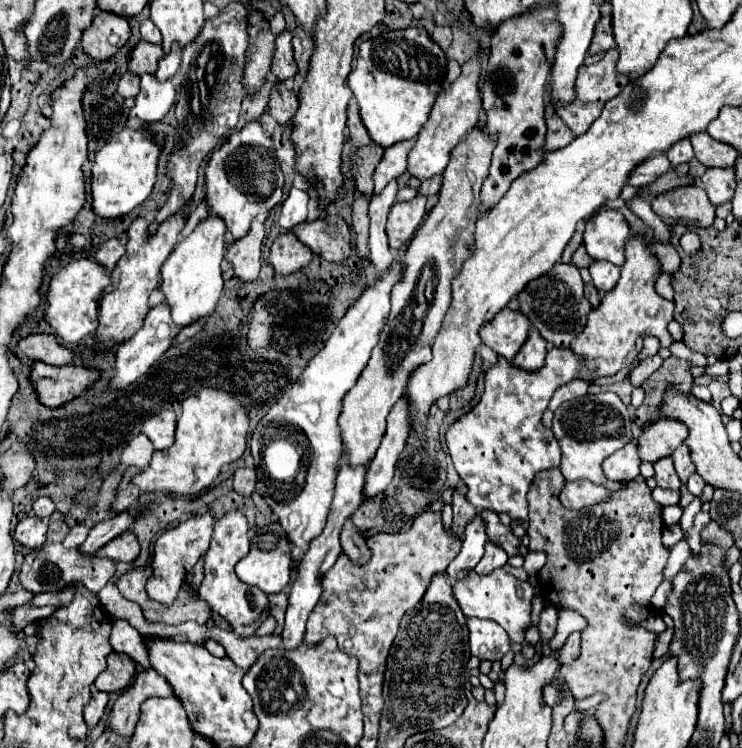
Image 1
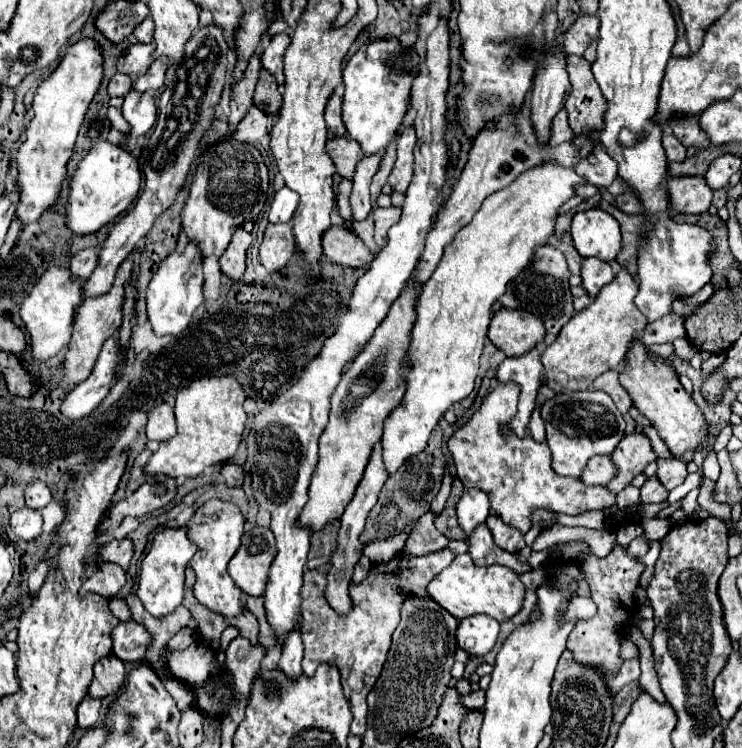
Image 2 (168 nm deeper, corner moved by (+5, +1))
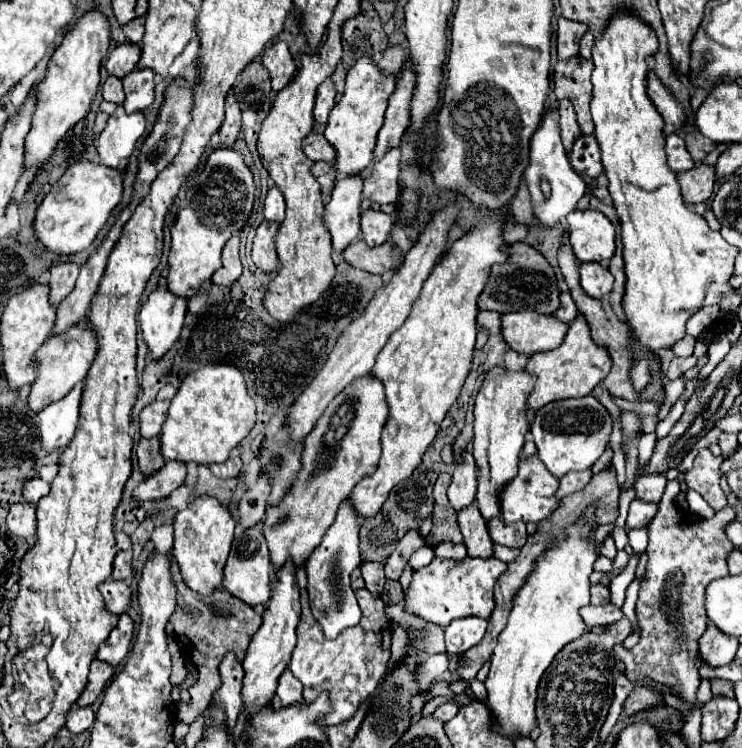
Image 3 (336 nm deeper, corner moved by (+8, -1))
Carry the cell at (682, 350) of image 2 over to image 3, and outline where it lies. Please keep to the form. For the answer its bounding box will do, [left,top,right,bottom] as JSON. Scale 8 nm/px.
[668,356,696,380]

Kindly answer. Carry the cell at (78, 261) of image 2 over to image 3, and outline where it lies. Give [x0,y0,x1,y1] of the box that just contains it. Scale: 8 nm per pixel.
[50,262,78,306]

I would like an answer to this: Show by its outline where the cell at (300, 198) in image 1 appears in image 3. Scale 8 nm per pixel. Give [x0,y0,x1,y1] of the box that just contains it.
[262,186,284,222]

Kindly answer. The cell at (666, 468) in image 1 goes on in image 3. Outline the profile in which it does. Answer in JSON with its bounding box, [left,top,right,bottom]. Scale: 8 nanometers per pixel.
[626,500,656,530]

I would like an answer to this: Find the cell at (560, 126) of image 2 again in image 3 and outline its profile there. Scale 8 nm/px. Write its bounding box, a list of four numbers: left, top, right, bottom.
[558,98,582,156]

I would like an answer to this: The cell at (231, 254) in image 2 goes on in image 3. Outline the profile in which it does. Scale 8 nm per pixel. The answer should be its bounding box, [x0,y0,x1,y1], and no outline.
[212,236,242,286]

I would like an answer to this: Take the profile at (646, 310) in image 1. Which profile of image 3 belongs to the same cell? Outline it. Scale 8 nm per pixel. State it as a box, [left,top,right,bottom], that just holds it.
[526,316,610,412]

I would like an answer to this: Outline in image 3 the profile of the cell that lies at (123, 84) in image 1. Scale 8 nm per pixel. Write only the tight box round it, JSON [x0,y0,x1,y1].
[102,76,124,104]

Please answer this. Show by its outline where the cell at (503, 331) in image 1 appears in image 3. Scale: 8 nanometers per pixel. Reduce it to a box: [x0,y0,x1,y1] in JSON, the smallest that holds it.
[502,310,568,354]

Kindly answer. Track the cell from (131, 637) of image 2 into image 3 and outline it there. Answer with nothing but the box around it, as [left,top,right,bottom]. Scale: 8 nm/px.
[96,614,134,666]

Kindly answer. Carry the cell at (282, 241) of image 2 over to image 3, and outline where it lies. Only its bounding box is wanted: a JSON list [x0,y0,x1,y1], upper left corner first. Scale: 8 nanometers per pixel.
[252,220,278,272]

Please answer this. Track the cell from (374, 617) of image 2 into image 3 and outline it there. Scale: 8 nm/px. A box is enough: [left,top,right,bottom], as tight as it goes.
[290,588,392,724]

